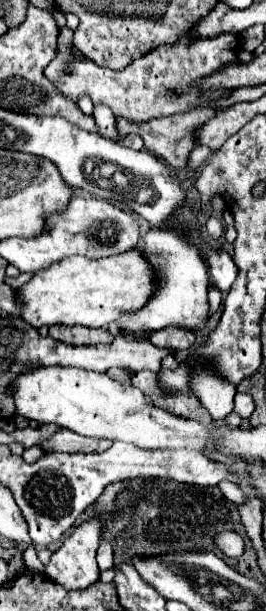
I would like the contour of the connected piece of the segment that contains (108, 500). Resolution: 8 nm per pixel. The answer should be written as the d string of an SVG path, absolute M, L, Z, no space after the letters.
M124 479L124 481L110 483L110 485L104 489L102 497L98 497L98 501L96 501L96 513L94 513L94 517L88 519L88 521L84 521L82 525L78 525L78 527L74 529L74 533L62 543L62 547L54 551L50 563L48 563L46 569L44 569L44 573L46 573L52 581L58 581L60 585L64 585L68 590L86 589L86 587L90 587L92 583L98 581L100 569L98 569L98 563L96 563L96 551L98 551L98 543L100 543L102 521L104 521L104 515L114 509L116 497L118 497L122 491L126 491L126 489L130 487L130 483L132 483L132 479Z

